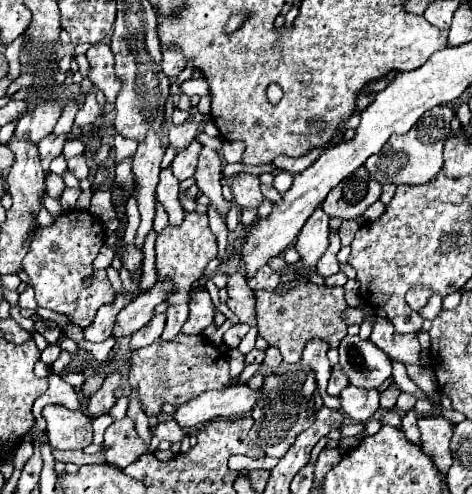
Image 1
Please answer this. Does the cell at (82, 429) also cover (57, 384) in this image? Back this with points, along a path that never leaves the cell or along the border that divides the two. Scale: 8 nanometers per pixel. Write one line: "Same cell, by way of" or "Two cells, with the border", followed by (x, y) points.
Two cells, with the border (46, 429), (47, 422), (44, 420), (44, 416), (42, 416), (42, 410), (47, 405), (59, 404), (66, 406), (69, 410), (83, 408)

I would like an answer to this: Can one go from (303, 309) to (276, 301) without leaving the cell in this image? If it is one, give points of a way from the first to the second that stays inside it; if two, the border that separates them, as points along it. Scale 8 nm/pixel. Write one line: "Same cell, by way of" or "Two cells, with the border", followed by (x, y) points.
Same cell, by way of (290, 302)

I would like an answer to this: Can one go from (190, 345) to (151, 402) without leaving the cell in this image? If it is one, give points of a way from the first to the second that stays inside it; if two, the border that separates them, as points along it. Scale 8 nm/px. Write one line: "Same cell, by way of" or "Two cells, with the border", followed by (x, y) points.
Same cell, by way of (169, 372)

